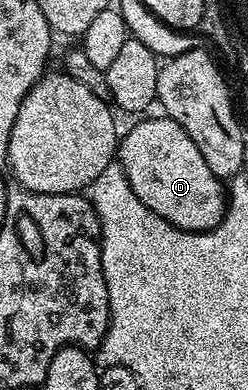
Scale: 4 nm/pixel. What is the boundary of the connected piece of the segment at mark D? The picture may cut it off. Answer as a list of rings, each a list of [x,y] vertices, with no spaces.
[[[167,117],[161,119],[144,119],[133,122],[132,128],[118,139],[118,162],[134,189],[134,197],[146,205],[146,209],[154,209],[158,217],[162,217],[170,225],[183,231],[209,231],[222,221],[226,210],[226,187],[206,165],[206,157],[198,153],[198,145],[190,141],[190,133],[178,125],[178,121]]]

